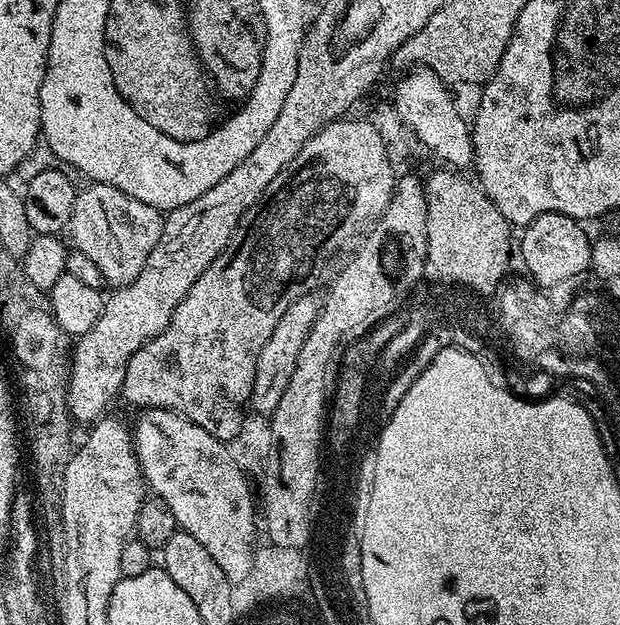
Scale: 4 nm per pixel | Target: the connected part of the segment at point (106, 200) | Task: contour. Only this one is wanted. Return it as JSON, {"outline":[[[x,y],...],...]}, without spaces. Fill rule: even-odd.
{"outline":[[[94,182],[86,187],[86,190],[85,187],[78,189],[75,209],[71,212],[67,227],[67,234],[73,237],[72,245],[94,262],[110,287],[131,284],[131,280],[143,272],[143,264],[147,264],[151,248],[159,244],[165,223],[162,211],[102,182]]]}

